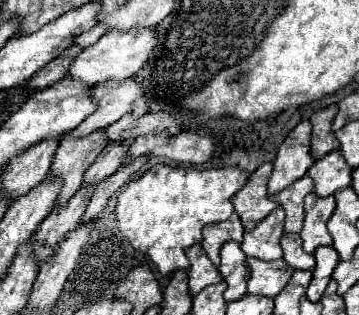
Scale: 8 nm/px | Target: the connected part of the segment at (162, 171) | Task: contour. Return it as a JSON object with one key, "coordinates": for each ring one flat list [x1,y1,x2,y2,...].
{"coordinates":[[157,164,119,194,117,228,135,250,145,254,157,266,163,276,171,276,181,268,187,270,189,260,185,250,203,240,203,226,223,222,231,216,231,196,245,186,247,178,249,176,239,168,195,170]]}

